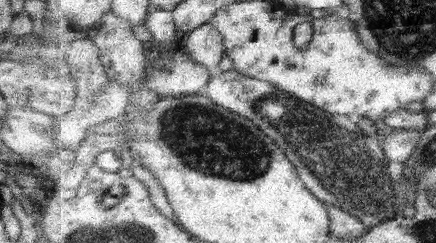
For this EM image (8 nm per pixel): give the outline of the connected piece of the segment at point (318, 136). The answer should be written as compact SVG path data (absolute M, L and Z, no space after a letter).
M231 69L214 72L208 85L207 95L221 107L241 113L254 121L265 133L269 134L285 149L289 159L296 165L305 187L325 203L336 205L358 217L368 227L375 227L397 218L395 193L393 193L393 177L387 169L390 159L385 153L379 138L369 137L354 117L329 113L300 97L274 87L268 81L261 81Z

